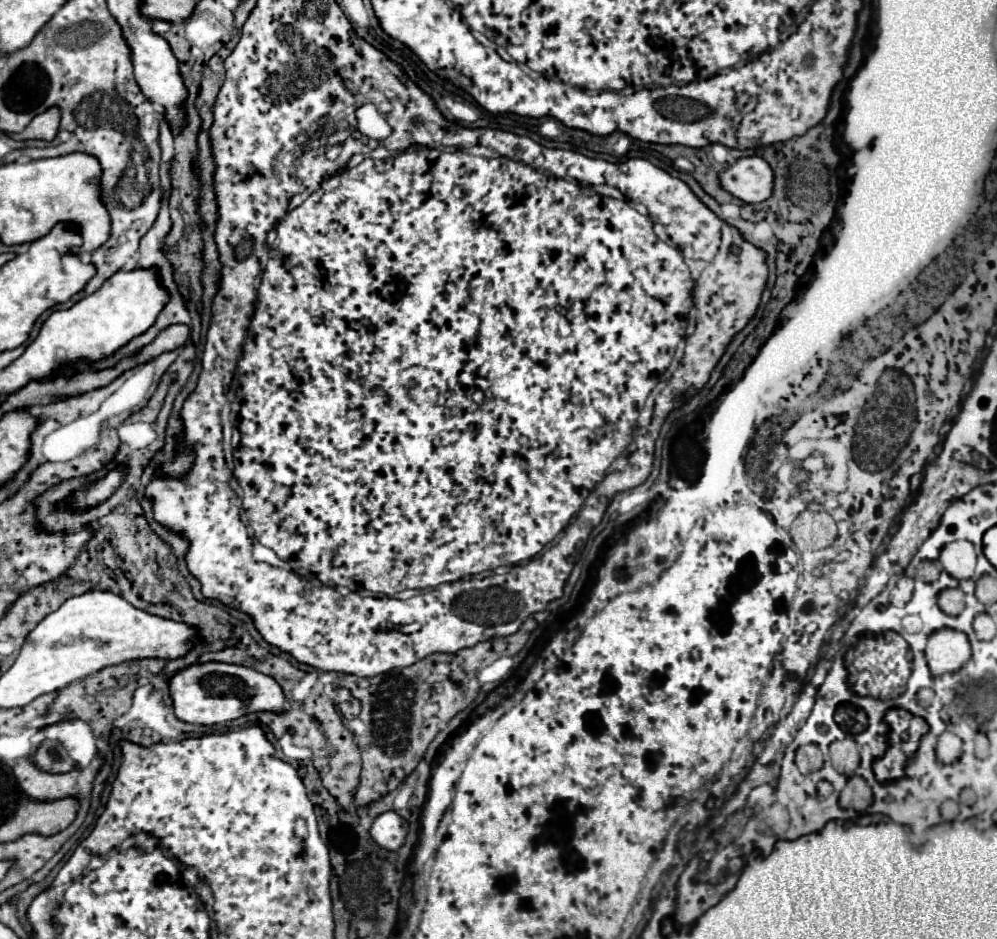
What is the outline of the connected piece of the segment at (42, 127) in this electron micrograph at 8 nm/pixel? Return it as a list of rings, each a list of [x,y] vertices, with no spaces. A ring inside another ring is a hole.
[[[52,107],[46,113],[32,119],[32,123],[22,131],[12,135],[16,141],[30,141],[30,139],[42,139],[42,141],[54,141],[60,125],[60,109]]]

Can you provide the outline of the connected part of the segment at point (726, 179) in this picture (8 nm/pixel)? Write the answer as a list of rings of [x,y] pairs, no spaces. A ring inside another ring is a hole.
[[[742,157],[720,173],[720,185],[744,203],[760,203],[772,195],[772,169],[762,157]]]

